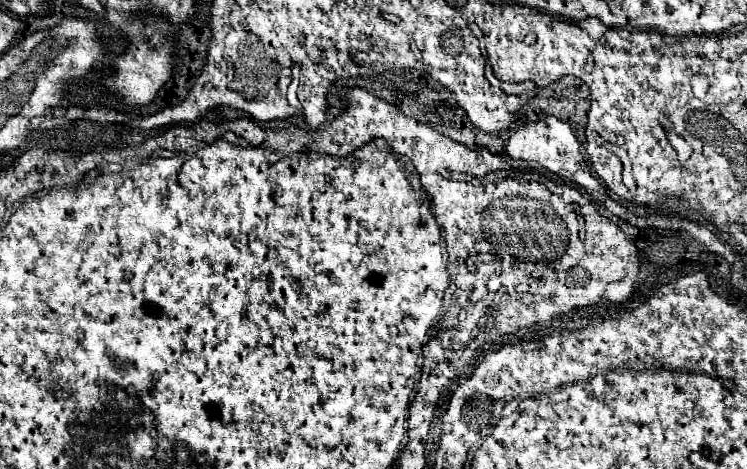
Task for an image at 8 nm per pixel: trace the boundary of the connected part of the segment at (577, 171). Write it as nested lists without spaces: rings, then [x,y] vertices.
[[[546,117],[546,119],[538,119],[538,121],[524,121],[520,123],[506,145],[506,151],[512,159],[524,159],[524,161],[534,161],[540,163],[542,167],[546,167],[552,173],[558,173],[560,179],[564,181],[574,181],[580,187],[584,187],[590,195],[594,195],[594,199],[604,197],[604,185],[590,173],[584,155],[580,153],[580,145],[570,129],[568,123],[556,119],[556,117]]]

